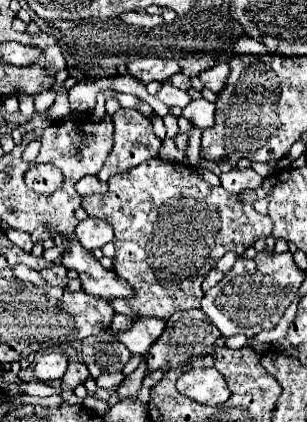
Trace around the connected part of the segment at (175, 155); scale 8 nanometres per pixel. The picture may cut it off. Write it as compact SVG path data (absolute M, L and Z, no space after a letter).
M166 137L162 141L162 147L160 147L160 157L162 159L168 159L168 161L182 161L184 159L184 151L180 151L176 145L174 145L174 139Z

